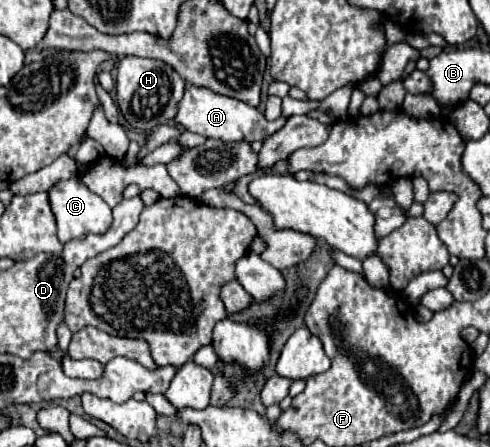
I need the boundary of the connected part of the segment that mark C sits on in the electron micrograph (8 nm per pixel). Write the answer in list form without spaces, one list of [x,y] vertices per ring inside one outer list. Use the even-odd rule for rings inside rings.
[[[77,176],[69,180],[59,180],[53,188],[49,188],[49,204],[57,220],[61,244],[65,244],[69,238],[85,236],[87,232],[103,234],[111,226],[111,208],[107,206],[107,202],[95,192],[91,192]]]

